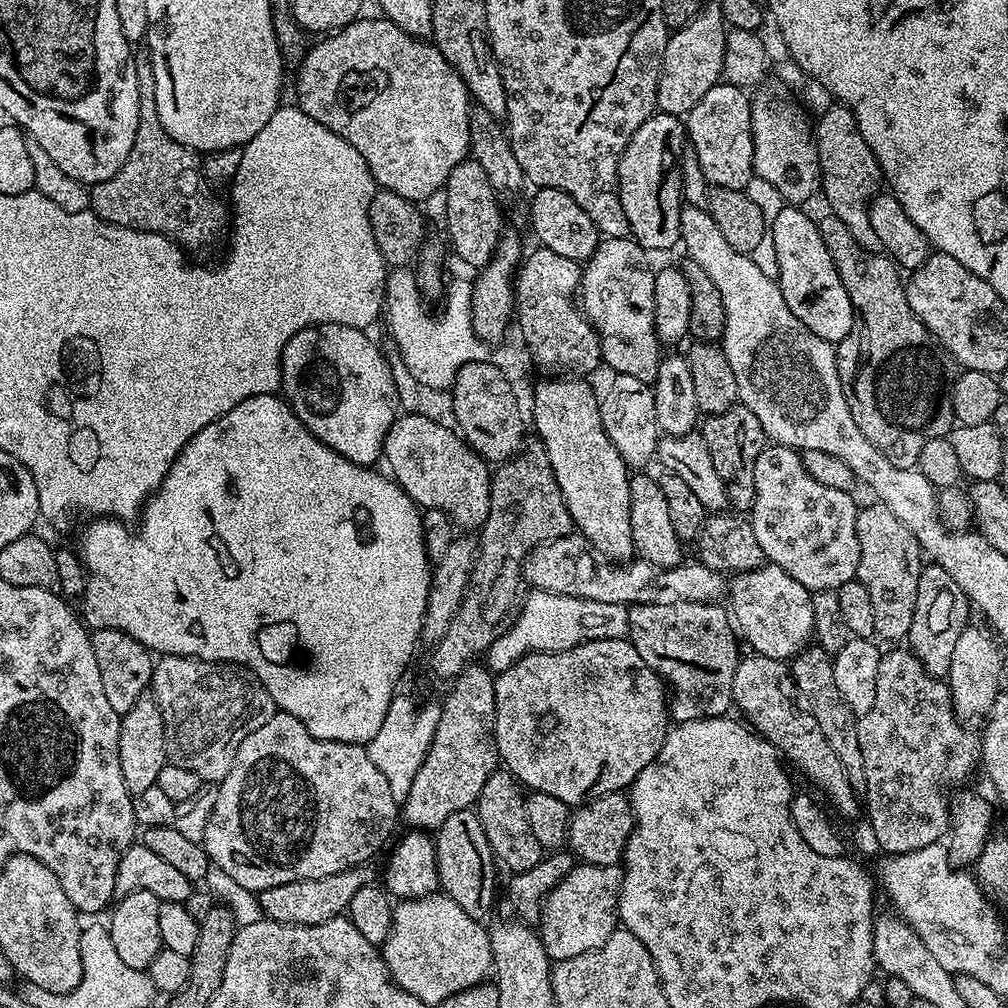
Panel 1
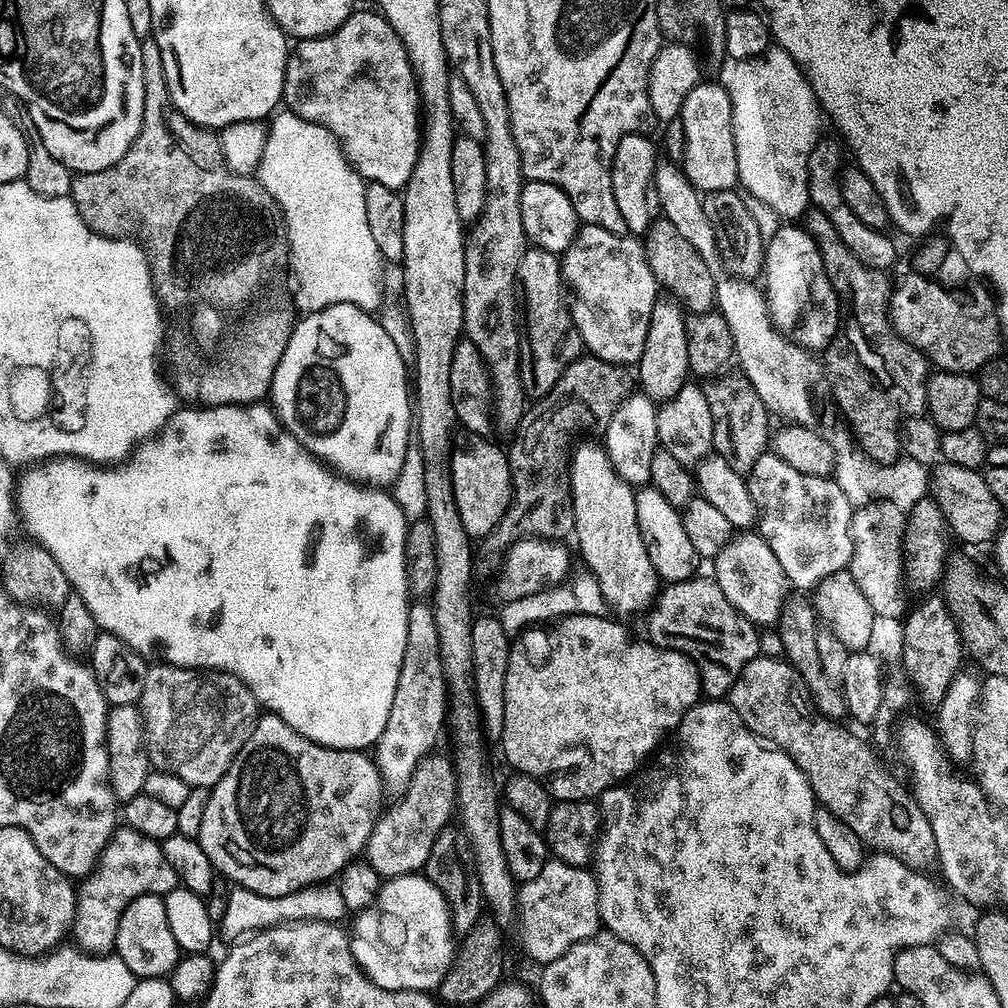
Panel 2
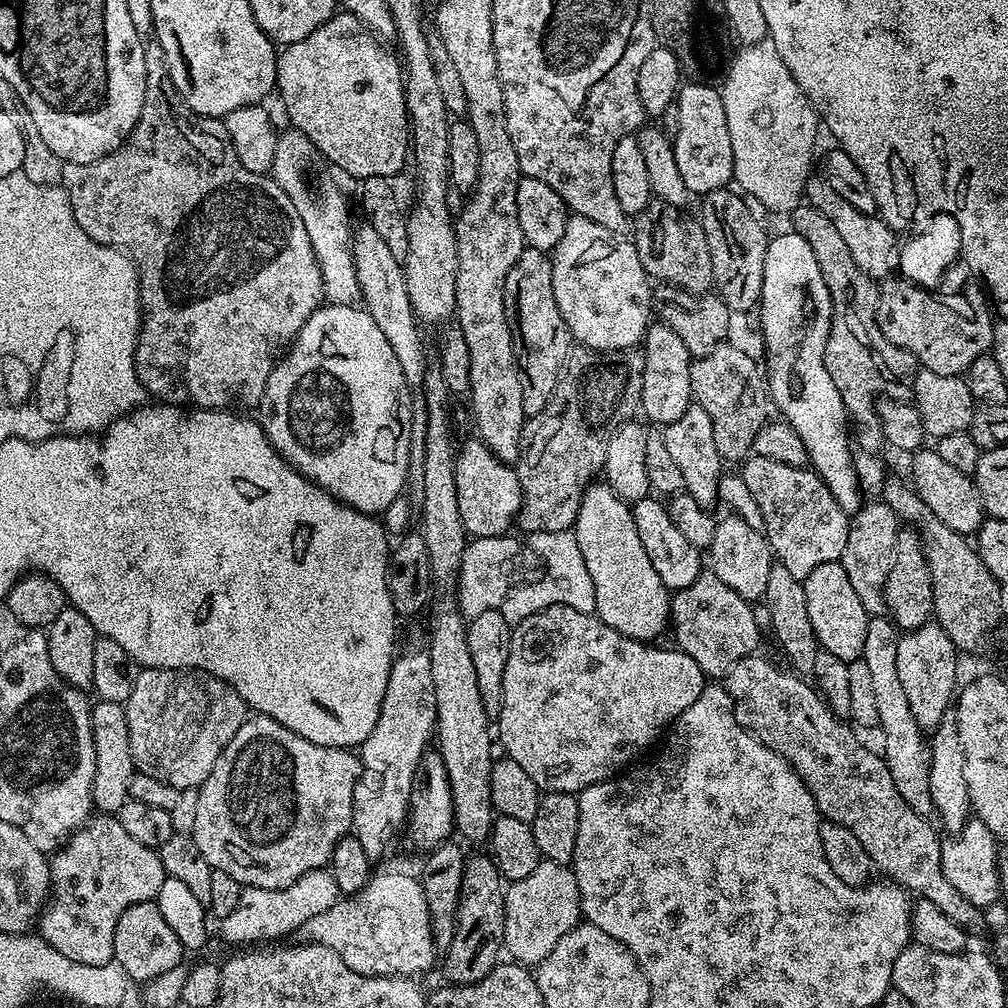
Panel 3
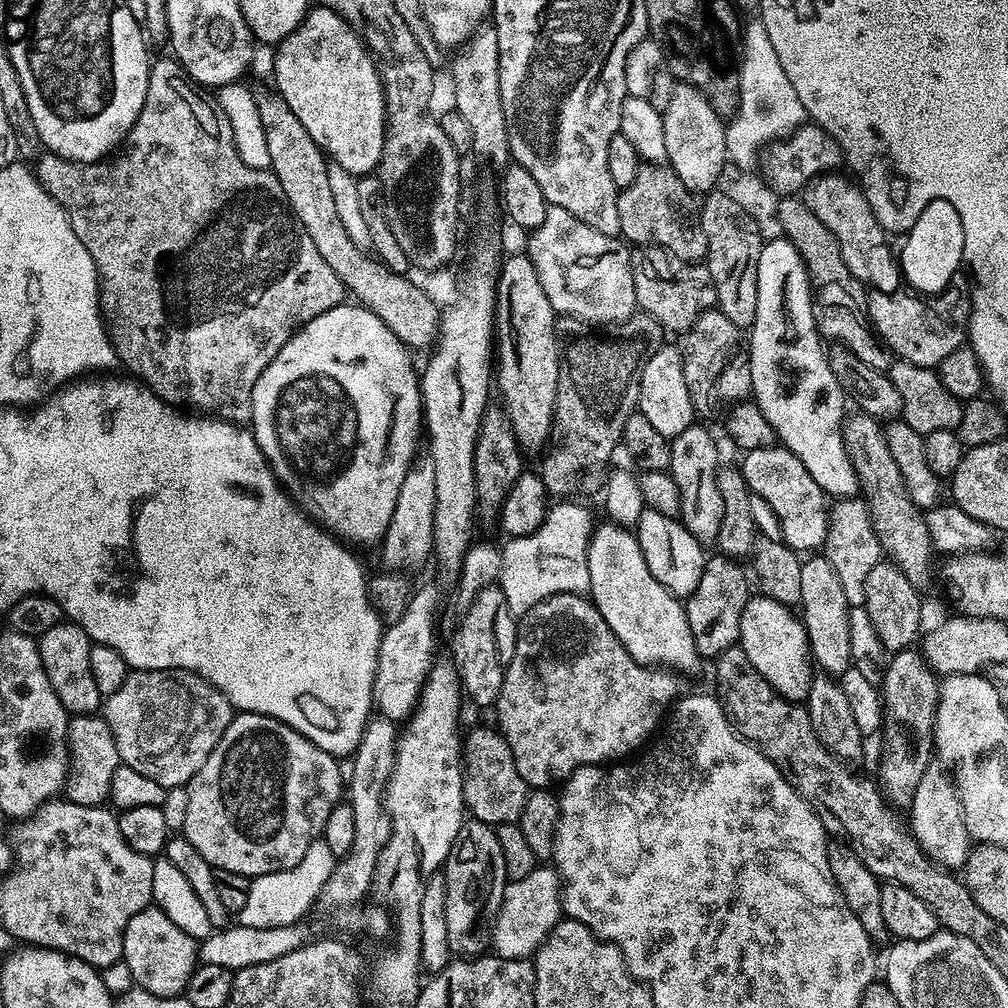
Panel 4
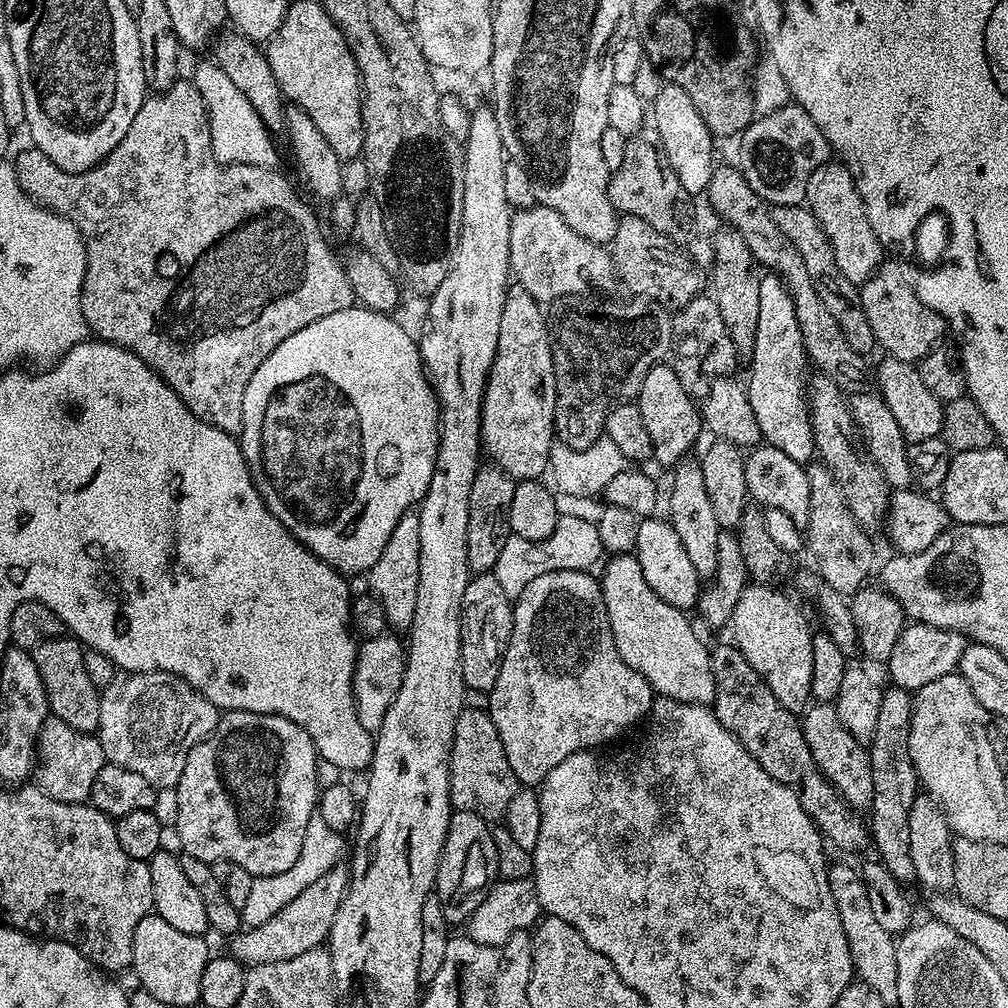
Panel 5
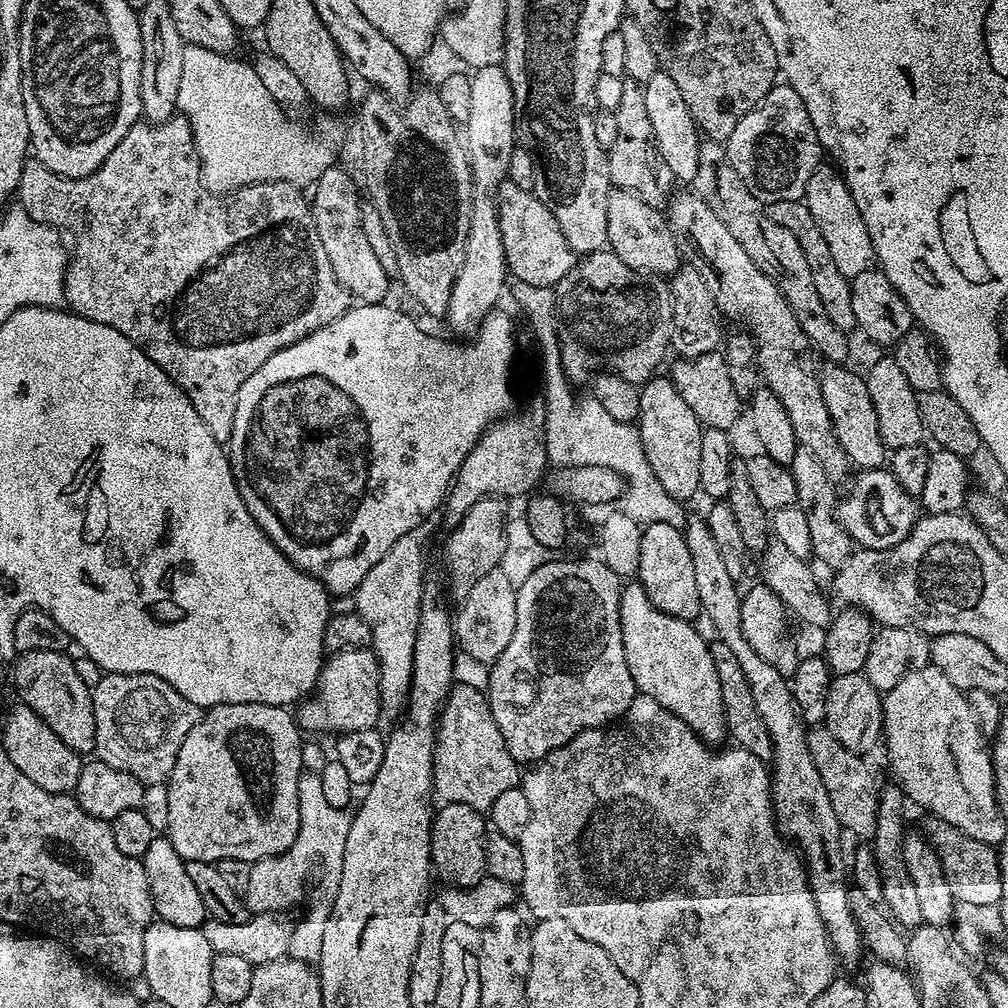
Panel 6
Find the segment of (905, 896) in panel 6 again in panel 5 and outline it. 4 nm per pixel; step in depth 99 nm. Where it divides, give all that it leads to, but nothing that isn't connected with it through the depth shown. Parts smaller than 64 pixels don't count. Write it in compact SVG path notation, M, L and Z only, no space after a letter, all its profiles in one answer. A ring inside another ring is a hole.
M888 686L883 689L882 706L868 757L874 774L874 798L870 809L870 838L876 844L875 855L903 886L917 883L914 858L910 858L910 806L918 795L916 767L910 758L910 726L913 697L909 689Z

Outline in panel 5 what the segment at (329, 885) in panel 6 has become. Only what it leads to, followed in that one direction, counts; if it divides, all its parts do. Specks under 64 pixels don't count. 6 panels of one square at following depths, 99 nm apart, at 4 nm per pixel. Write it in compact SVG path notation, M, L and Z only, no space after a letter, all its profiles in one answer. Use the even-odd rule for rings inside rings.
M319 818L312 819L310 826L306 828L306 838L302 840L302 854L298 862L294 862L294 866L290 866L290 870L282 874L257 876L253 879L250 895L246 898L246 906L242 909L243 923L255 926L274 918L291 900L298 898L298 894L302 894L302 890L306 890L310 882L318 882L322 874L337 867L341 863L340 855L344 852L344 839L341 833L332 830L326 822L322 822Z

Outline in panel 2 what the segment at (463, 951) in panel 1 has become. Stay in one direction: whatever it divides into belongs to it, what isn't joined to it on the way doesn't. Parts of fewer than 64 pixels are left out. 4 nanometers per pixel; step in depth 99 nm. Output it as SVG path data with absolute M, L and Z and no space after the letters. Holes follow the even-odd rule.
M423 873L389 877L375 902L355 917L352 953L368 980L395 992L432 992L455 962L456 936L445 896Z

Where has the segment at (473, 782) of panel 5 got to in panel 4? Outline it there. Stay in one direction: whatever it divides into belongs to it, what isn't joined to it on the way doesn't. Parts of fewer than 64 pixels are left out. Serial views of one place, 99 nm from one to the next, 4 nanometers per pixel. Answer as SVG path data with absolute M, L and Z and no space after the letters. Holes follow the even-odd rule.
M495 727L476 728L467 734L462 744L462 771L464 774L464 806L471 819L480 820L483 824L515 824L522 814L522 806L526 806L529 786L518 774L518 766L514 766L514 754L503 736Z

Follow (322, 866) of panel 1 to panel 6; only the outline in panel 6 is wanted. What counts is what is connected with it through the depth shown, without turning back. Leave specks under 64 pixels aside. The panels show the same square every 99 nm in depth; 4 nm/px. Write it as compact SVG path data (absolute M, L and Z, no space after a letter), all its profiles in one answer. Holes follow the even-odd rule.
M215 704L201 715L200 721L186 734L186 742L182 742L182 750L178 750L178 762L174 762L174 770L167 778L170 794L170 822L166 838L178 850L178 854L186 862L210 862L234 858L255 862L268 856L280 856L290 846L294 846L294 838L298 838L300 825L300 803L298 802L298 782L305 771L304 744L300 741L302 729L296 723L296 717L287 707L278 704Z

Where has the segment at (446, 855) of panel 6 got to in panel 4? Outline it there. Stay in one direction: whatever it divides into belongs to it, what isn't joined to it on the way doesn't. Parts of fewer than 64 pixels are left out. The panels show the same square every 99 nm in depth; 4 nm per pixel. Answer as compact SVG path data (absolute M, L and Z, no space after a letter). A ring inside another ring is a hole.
M465 819L458 830L458 838L454 838L454 846L444 859L442 875L446 882L446 934L450 942L450 950L460 958L475 958L487 953L490 948L490 920L484 915L491 913L500 905L504 897L506 877L502 846L496 837L496 829L491 824L483 824L480 820Z

